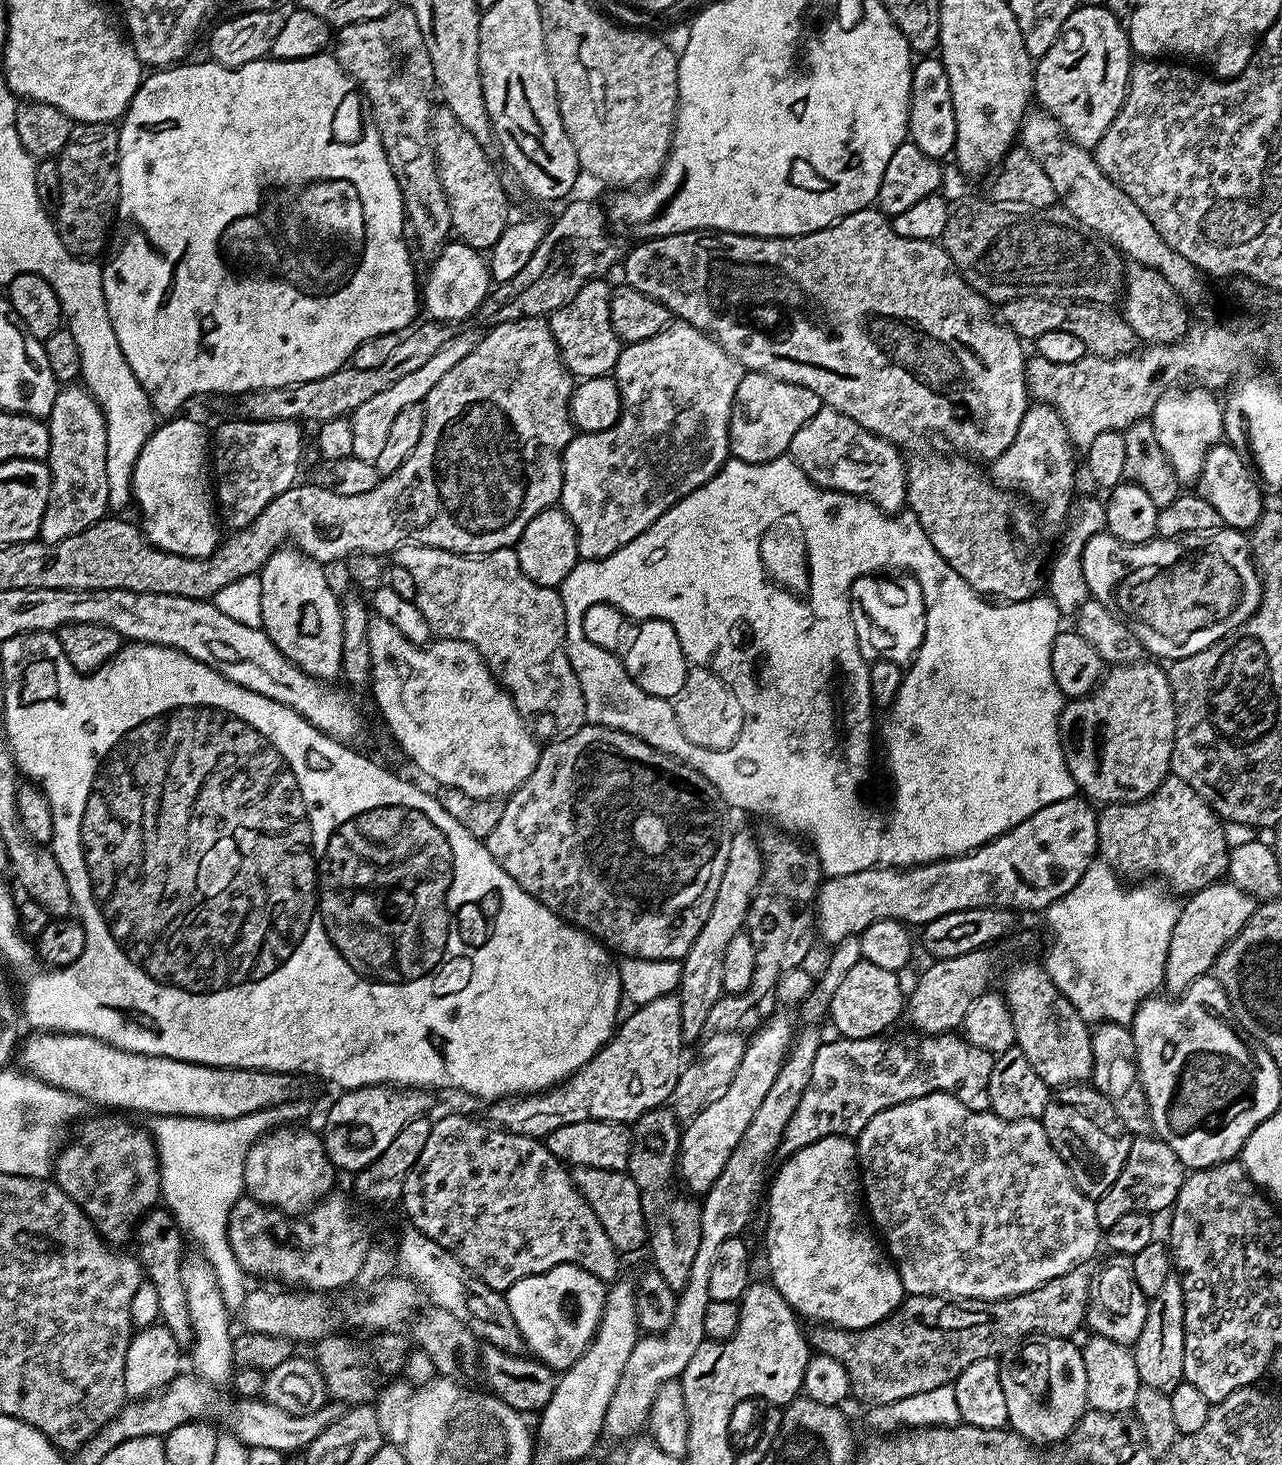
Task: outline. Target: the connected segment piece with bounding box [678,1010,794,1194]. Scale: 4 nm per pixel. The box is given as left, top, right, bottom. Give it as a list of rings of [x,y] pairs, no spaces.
[[[780,1010],[769,1016],[761,1028],[751,1033],[750,1043],[745,1047],[742,1062],[726,1094],[710,1102],[698,1115],[683,1125],[680,1133],[678,1176],[681,1181],[684,1179],[683,1187],[689,1193],[705,1194],[714,1186],[715,1180],[729,1161],[731,1152],[738,1146],[739,1139],[754,1117],[754,1112],[769,1093],[770,1086],[774,1085],[794,1037],[792,1020],[784,1012],[787,1011]]]

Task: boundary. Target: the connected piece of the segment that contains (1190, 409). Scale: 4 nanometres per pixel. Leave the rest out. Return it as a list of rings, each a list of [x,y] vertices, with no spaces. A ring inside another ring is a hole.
[[[1192,388],[1189,392],[1168,390],[1154,406],[1150,419],[1154,426],[1154,438],[1158,438],[1158,446],[1162,448],[1162,454],[1166,454],[1181,485],[1195,485],[1206,462],[1206,454],[1214,444],[1221,443],[1224,436],[1224,409],[1221,401],[1216,401],[1204,388]]]

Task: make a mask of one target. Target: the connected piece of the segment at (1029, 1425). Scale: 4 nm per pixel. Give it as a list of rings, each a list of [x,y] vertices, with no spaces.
[[[1045,1336],[1029,1343],[1024,1352],[1024,1361],[1021,1364],[1012,1364],[1001,1367],[1002,1390],[1006,1394],[1006,1410],[1008,1411],[1008,1424],[1011,1431],[1017,1432],[1029,1442],[1045,1446],[1051,1440],[1067,1441],[1072,1427],[1080,1421],[1088,1408],[1088,1395],[1086,1394],[1086,1366],[1084,1354],[1079,1347],[1072,1345],[1073,1341],[1059,1336]]]

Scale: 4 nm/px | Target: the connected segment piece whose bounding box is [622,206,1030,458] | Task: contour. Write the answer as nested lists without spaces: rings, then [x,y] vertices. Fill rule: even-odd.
[[[869,206],[862,210],[858,210],[854,214],[850,214],[849,216],[843,216],[841,220],[837,220],[836,223],[831,224],[830,227],[823,228],[817,232],[811,232],[805,236],[743,236],[740,232],[701,230],[699,232],[683,232],[682,234],[644,238],[633,244],[636,245],[629,250],[628,257],[624,260],[623,283],[629,284],[634,290],[638,290],[642,294],[646,294],[658,302],[662,302],[662,306],[666,306],[673,317],[679,318],[685,324],[692,324],[698,330],[702,330],[708,336],[712,337],[712,339],[723,346],[726,350],[726,354],[733,356],[745,370],[749,372],[761,372],[770,378],[778,378],[782,382],[794,382],[795,384],[806,386],[806,390],[814,390],[814,394],[818,394],[818,398],[823,407],[838,410],[842,414],[846,414],[846,418],[854,418],[854,422],[858,422],[858,426],[870,430],[874,435],[882,437],[883,440],[887,440],[889,444],[905,446],[904,444],[910,443],[915,436],[924,436],[929,432],[932,436],[941,436],[941,438],[953,448],[951,450],[953,453],[963,454],[968,458],[980,458],[976,456],[995,458],[1002,455],[1003,452],[1008,449],[1010,442],[1014,442],[1014,434],[1018,434],[1018,426],[1022,426],[1022,418],[1026,414],[1028,407],[1030,407],[1030,393],[1028,391],[1028,378],[1026,375],[1026,355],[1024,356],[1023,348],[1025,345],[1022,343],[1021,337],[1014,335],[1003,322],[997,322],[995,319],[992,321],[991,318],[988,317],[988,308],[990,309],[989,301],[985,300],[983,296],[979,296],[979,294],[961,278],[959,270],[957,270],[952,259],[946,254],[943,243],[934,240],[902,238],[898,234],[894,234],[891,219],[875,207]]]

